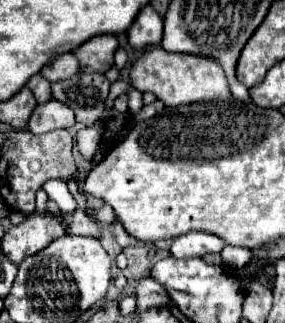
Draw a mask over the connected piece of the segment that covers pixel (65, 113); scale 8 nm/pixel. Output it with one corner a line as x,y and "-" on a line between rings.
50,99
32,111
28,131
34,135
42,135
54,129
70,129
74,127
74,123
76,121
72,109
68,109
68,105
62,105
60,101

